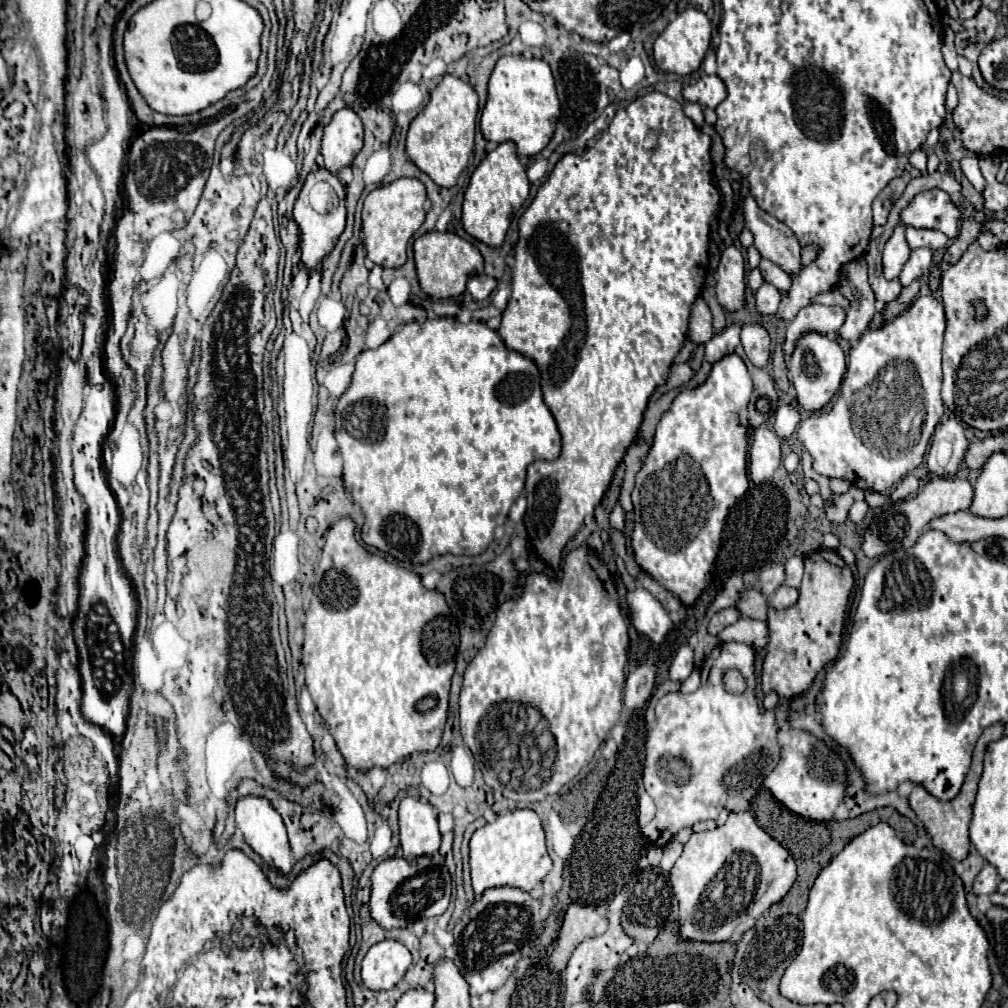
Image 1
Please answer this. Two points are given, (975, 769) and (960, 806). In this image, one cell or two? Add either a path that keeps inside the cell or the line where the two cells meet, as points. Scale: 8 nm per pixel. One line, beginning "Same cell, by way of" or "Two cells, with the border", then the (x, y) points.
Same cell, by way of (968, 788)

